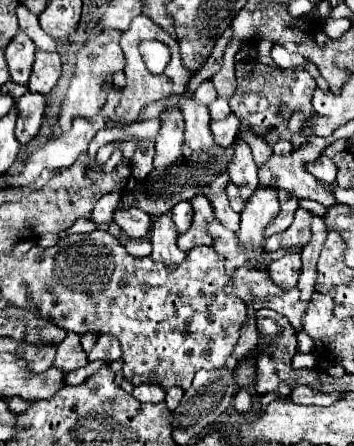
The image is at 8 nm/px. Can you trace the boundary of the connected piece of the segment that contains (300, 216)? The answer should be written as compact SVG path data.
M298 209L294 215L294 223L284 233L268 237L268 247L264 251L274 253L286 247L304 247L310 241L310 221L312 213L306 209Z

